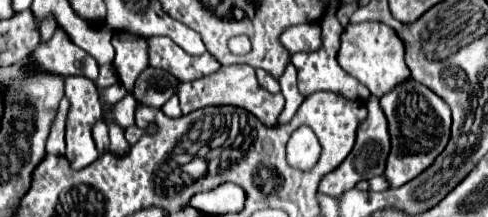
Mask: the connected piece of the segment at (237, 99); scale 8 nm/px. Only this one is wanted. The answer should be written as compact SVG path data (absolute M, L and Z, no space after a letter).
M235 64L235 66L221 66L217 72L193 80L193 82L179 82L177 84L177 92L179 102L181 102L181 110L183 114L189 114L197 108L207 108L207 106L219 106L219 104L231 104L231 106L239 106L245 108L247 112L255 114L263 124L273 126L277 124L277 118L285 106L285 98L283 94L271 94L267 90L263 90L255 78L255 70L247 64Z

